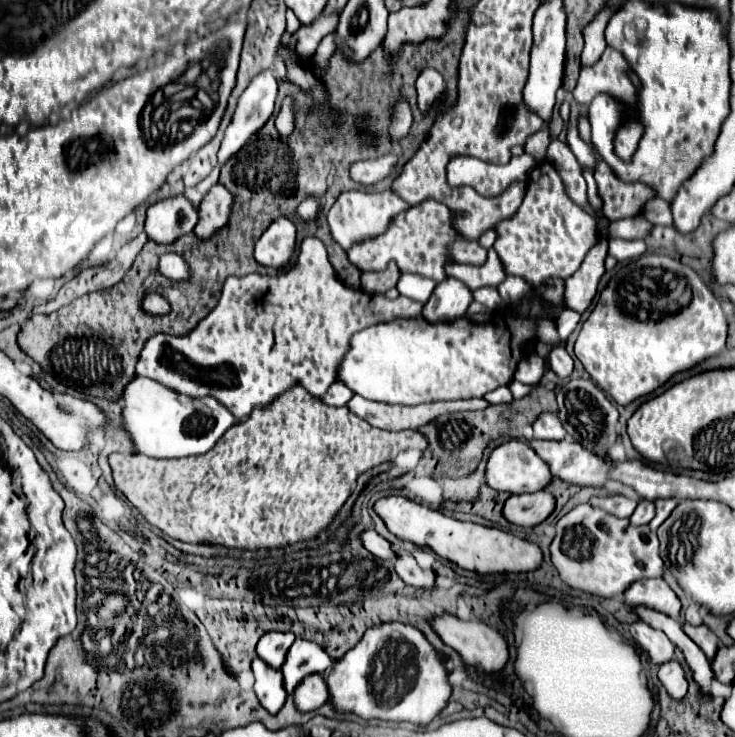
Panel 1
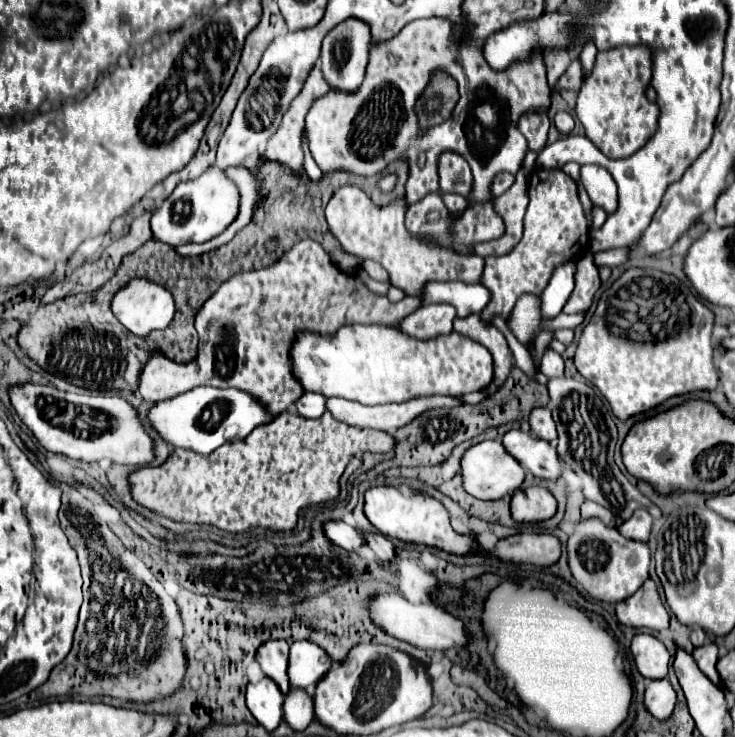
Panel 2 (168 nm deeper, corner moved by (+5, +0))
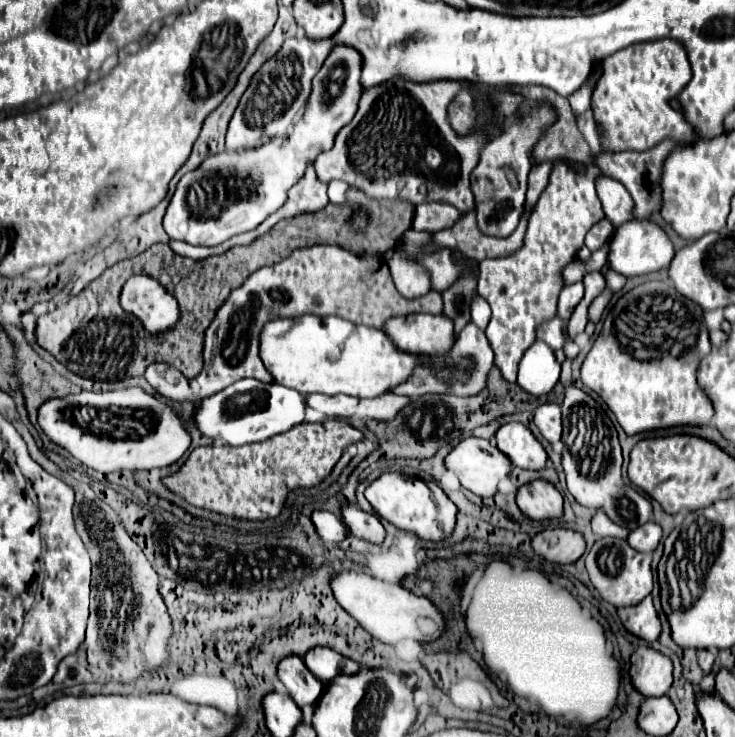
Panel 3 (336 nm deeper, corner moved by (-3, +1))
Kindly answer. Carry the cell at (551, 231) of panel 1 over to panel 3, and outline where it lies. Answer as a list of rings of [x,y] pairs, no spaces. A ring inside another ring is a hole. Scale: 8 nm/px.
[[[562,162],[554,164],[550,182],[540,194],[530,216],[524,246],[508,258],[488,258],[480,262],[478,294],[486,298],[492,308],[486,338],[496,354],[496,366],[508,382],[516,382],[518,364],[524,350],[536,342],[538,326],[556,316],[558,296],[564,288],[562,270],[584,246],[586,232],[604,218],[594,188],[596,174],[598,170],[594,166],[590,166],[586,174],[578,174]]]

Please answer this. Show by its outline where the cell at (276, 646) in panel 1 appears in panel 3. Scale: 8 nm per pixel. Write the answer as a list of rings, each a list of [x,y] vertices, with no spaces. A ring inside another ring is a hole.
[[[288,654],[280,660],[278,678],[300,708],[316,702],[324,688],[324,684],[310,674],[298,654]]]

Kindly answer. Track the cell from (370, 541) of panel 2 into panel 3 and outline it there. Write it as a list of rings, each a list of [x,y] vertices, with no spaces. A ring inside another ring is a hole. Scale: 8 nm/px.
[[[346,504],[346,506],[342,506],[342,518],[344,518],[344,524],[348,526],[350,534],[364,538],[372,544],[384,542],[384,536],[386,536],[384,526],[380,524],[380,520],[374,514],[366,514],[358,506]]]

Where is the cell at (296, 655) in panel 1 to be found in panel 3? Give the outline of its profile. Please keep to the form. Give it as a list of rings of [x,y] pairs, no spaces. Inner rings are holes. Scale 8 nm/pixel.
[[[316,646],[310,648],[304,654],[304,664],[308,666],[308,670],[312,674],[316,674],[316,678],[320,682],[330,682],[332,678],[340,676],[340,674],[356,674],[356,670],[360,670],[360,664],[344,658],[342,654],[324,648],[324,646]]]

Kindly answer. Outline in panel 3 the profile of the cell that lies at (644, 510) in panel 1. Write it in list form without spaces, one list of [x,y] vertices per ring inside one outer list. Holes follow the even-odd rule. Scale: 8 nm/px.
[[[650,520],[650,522],[638,526],[636,530],[630,532],[628,544],[632,544],[640,552],[654,552],[656,546],[658,546],[658,542],[660,542],[660,538],[662,538],[660,524],[656,524],[656,522]]]

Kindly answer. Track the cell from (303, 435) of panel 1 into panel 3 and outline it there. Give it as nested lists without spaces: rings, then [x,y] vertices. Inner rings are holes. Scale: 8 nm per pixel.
[[[326,420],[316,424],[298,424],[292,430],[272,436],[264,442],[230,448],[200,446],[178,472],[162,478],[162,484],[188,504],[222,516],[240,520],[276,518],[284,510],[286,498],[294,488],[318,486],[336,466],[348,444],[364,440],[364,434],[348,420]]]

